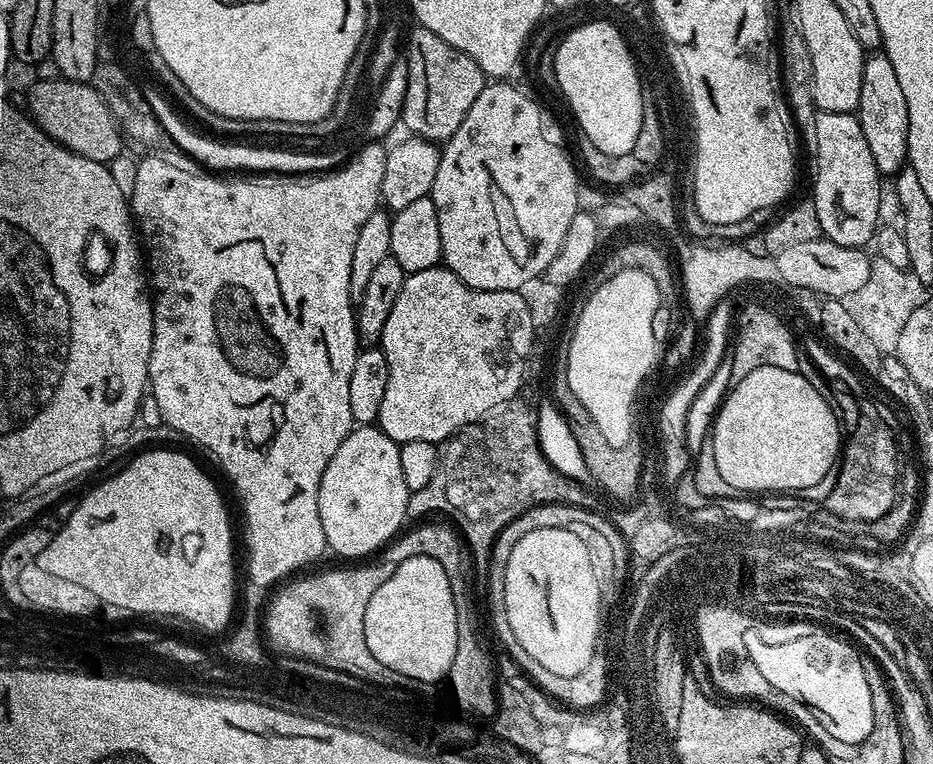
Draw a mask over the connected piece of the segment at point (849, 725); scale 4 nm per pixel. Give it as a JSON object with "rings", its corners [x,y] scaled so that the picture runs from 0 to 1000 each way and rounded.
{"rings":[[[800,827],[798,846],[808,872],[825,898],[860,915],[867,928],[877,931],[876,941],[887,961],[906,971],[926,974],[936,949],[936,923],[932,898],[928,898],[928,882],[924,882],[924,866],[920,866],[917,849],[899,831],[886,832],[883,827],[866,827],[837,843],[826,843],[811,827]]]}

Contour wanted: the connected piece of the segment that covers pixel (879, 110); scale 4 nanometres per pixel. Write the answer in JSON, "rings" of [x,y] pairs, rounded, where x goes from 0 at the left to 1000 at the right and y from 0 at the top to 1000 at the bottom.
{"rings":[[[946,65],[927,72],[924,86],[924,128],[920,128],[916,151],[922,153],[924,175],[928,175],[937,217],[944,232],[959,232],[970,219],[973,208],[973,145],[962,97],[958,97],[958,86],[954,86],[954,76]]]}

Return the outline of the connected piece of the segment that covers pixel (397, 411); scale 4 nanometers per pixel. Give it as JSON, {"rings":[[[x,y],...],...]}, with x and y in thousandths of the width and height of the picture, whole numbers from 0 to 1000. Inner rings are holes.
{"rings":[[[475,348],[436,357],[431,369],[431,380],[427,380],[427,390],[414,416],[414,427],[409,427],[409,437],[405,446],[405,454],[412,462],[416,480],[414,517],[409,521],[405,558],[428,582],[435,579],[461,579],[471,582],[502,555],[510,555],[522,539],[529,539],[535,529],[554,522],[556,513],[553,512],[556,510],[557,501],[562,497],[562,475],[565,474],[566,465],[570,461],[570,438],[572,438],[572,431],[568,421],[568,406],[564,406],[564,395],[556,380],[552,382],[529,380],[526,382],[505,377],[496,372],[481,351]]]}

